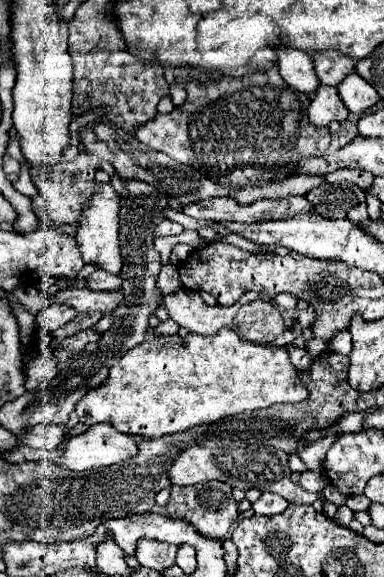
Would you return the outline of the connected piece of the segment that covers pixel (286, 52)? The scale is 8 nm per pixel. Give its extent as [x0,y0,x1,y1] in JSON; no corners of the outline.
[274,46,320,92]

